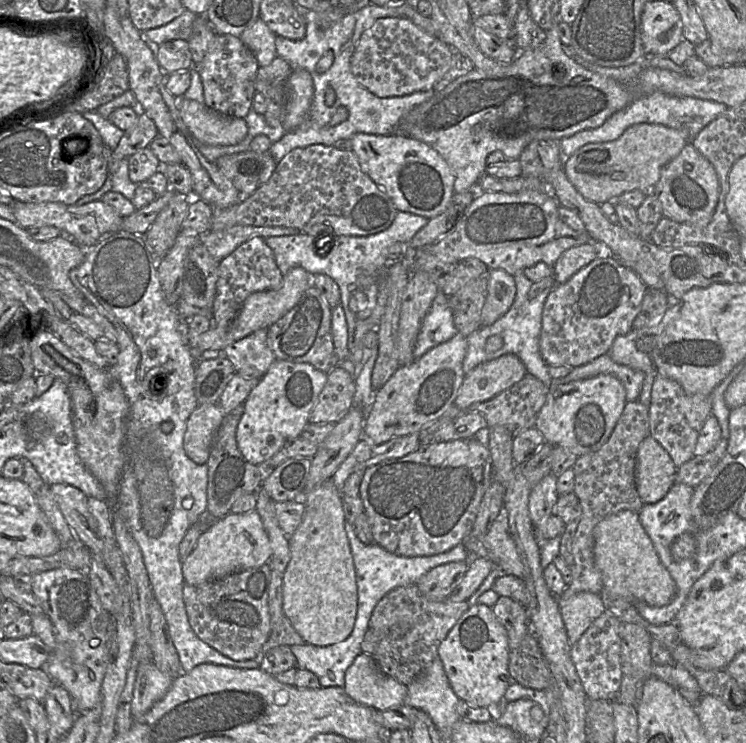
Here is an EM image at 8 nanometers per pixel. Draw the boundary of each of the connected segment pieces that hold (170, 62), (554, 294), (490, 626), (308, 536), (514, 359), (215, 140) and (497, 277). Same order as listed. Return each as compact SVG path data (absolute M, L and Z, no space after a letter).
M171 40L157 46L156 59L164 74L190 70L192 53L186 40Z
M605 252L577 271L569 280L556 284L548 294L543 311L539 350L548 365L582 366L607 354L614 339L633 329L633 321L640 311L646 284L630 267Z
M476 603L457 620L438 648L450 686L460 700L488 708L500 702L514 682L509 673L508 636L492 607Z
M329 478L305 495L304 506L302 521L289 536L290 561L283 572L283 611L305 643L325 647L344 641L353 630L358 602L355 567L345 532L341 490Z
M504 354L481 363L465 374L454 404L459 409L466 410L473 404L485 402L519 382L526 373L524 363L514 354Z
M184 96L177 99L180 116L198 143L228 146L238 144L246 137L248 126L244 119L221 114Z
M490 269L485 303L481 311L481 326L493 324L511 307L516 295L514 276L502 269Z

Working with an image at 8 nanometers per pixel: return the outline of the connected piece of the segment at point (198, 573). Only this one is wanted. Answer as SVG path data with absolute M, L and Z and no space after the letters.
M257 510L242 514L229 513L203 532L193 551L182 560L182 574L186 584L201 585L235 572L267 564L272 547Z

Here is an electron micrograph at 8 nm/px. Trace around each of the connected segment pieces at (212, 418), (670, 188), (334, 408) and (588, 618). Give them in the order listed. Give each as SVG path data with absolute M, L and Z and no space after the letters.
M198 404L191 413L184 434L186 455L197 464L208 461L214 436L226 414L219 404Z
M691 143L662 169L658 182L651 189L661 204L664 217L679 223L705 227L712 219L719 198L719 181L713 165Z
M340 366L327 374L324 388L311 410L309 423L337 423L354 405L354 377Z
M580 592L560 604L560 613L569 643L575 644L595 619L607 608L600 595Z

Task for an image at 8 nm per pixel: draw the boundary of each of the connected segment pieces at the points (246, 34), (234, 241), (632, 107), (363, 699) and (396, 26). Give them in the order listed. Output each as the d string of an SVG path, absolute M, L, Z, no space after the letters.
M260 18L245 29L239 38L253 52L259 67L268 66L277 57L276 34Z
M237 225L223 230L208 231L202 236L202 244L217 261L221 261L250 238L261 237L265 239L298 233L301 232L291 227Z
M660 91L638 97L622 110L611 115L601 126L586 129L560 140L560 149L565 158L589 143L609 142L618 139L632 125L640 123L661 124L677 130L687 130L690 140L700 133L711 121L728 107L716 101L695 97L668 95Z
M361 652L345 673L344 690L355 702L384 711L404 704L408 687L381 671L375 659Z
M406 17L376 20L365 30L350 59L358 83L380 98L404 96L433 88L449 70L454 50Z

